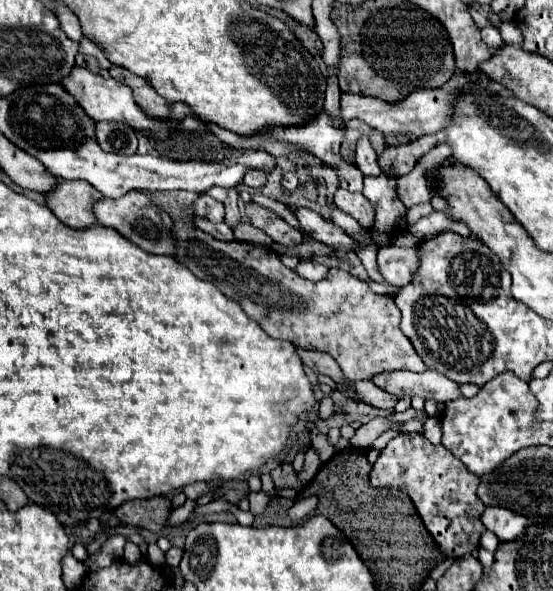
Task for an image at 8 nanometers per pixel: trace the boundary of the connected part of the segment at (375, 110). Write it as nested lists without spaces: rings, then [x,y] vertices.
[[[435,88],[435,90],[415,90],[413,94],[409,94],[403,102],[391,106],[379,98],[371,98],[371,96],[355,96],[355,94],[341,94],[341,120],[343,124],[351,118],[359,118],[363,122],[367,122],[369,126],[379,128],[383,134],[389,132],[409,132],[419,136],[425,134],[435,134],[439,130],[443,130],[449,120],[451,120],[451,102],[457,96],[455,90],[447,90],[447,88]]]

